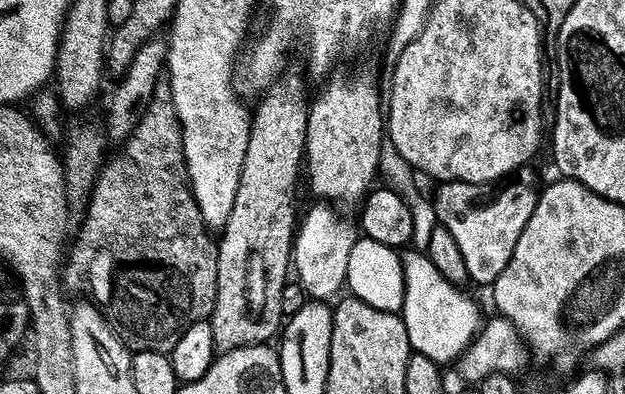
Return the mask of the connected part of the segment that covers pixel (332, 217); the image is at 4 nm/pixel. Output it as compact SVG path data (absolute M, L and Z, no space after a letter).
M315 209L306 219L304 216L293 242L291 265L295 270L295 281L302 285L310 298L336 298L346 288L347 255L351 255L351 247L358 236L358 226L340 217L333 209Z

